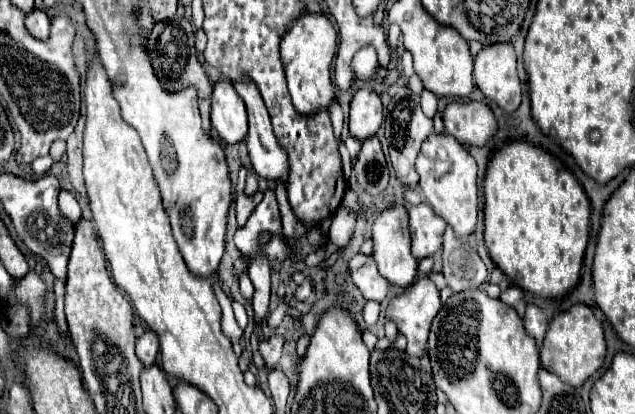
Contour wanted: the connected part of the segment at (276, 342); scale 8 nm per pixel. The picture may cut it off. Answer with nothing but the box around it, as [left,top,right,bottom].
[259,334,283,368]

